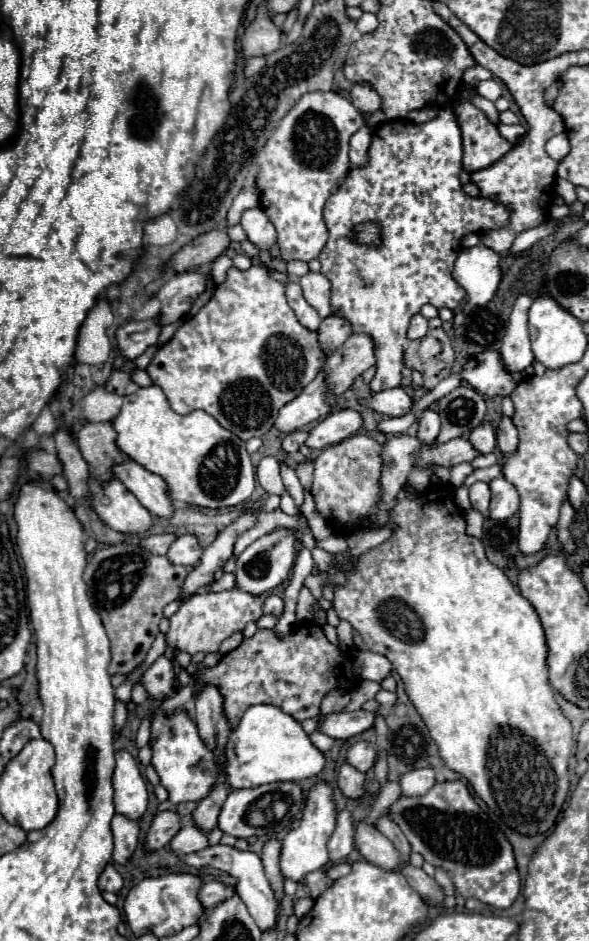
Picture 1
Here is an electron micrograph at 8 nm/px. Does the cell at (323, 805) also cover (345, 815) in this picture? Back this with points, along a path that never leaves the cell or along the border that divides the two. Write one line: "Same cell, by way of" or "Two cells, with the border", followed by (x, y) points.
Two cells, with the border (330, 862), (329, 850), (327, 845), (330, 836), (332, 836), (335, 830), (335, 819), (337, 816), (337, 812)

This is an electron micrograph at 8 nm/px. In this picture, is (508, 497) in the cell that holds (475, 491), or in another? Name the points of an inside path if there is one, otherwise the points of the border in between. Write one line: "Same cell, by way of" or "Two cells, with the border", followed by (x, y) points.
Two cells, with the border (489, 484), (491, 492), (489, 517)

